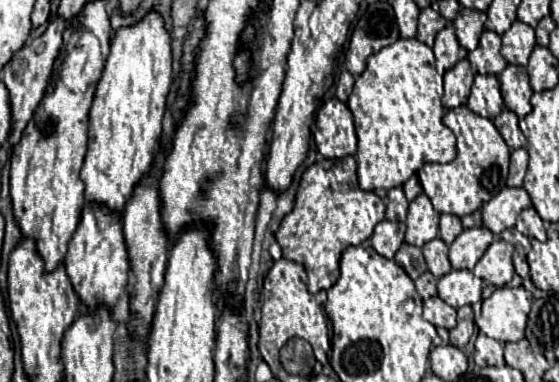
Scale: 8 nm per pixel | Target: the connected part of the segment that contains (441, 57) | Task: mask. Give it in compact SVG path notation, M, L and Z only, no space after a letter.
M446 23L446 27L442 31L438 31L432 51L436 55L436 69L440 75L468 55L468 51L458 43L452 23Z

